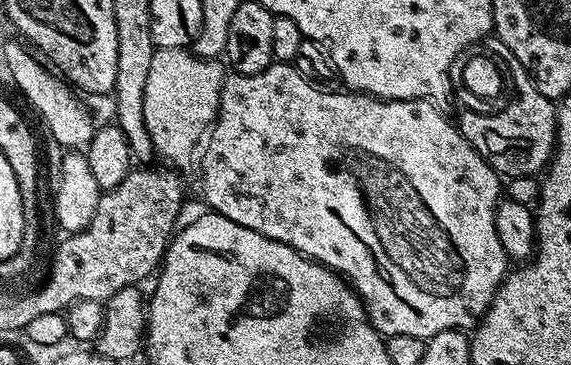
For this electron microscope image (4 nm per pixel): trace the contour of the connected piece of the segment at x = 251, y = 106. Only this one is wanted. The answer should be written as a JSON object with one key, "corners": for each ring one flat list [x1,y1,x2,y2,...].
{"corners":[[275,62,269,69,260,74,232,73,230,76,224,77,223,91,219,97,219,113,215,115,214,123,209,130,209,137,202,147,201,158,203,154,203,163,199,166,199,182,203,185,204,200,211,205,208,207,210,207,214,213,233,220,233,224,241,224,253,232,261,232,261,236,265,236,269,240,277,240,281,244,293,248,298,254,303,255,303,257,311,258,314,262,320,262,321,265,329,267,330,270,334,270,336,274,346,279,351,289,354,290,365,303,365,309,369,315,371,327,387,338,392,338,393,336,417,336,418,338,426,340,437,336,437,332,445,332,446,330,470,331,479,325,480,318,483,317,488,306,491,305,495,293,499,291,499,285,503,283,504,278,506,278,509,273,509,259,505,248,501,248,501,240,497,236,497,228,495,227,495,209,497,209,501,201,501,193,499,194,500,175,496,174,495,169,474,150,469,144,469,140,465,140,465,136,459,131,458,125,456,125,452,119,450,122,450,120,443,115,444,111,440,109,440,107,434,106,432,102,427,101,426,98,385,102,382,98,372,98,370,94,360,94,358,92,334,94,333,91,327,89,331,88,320,88,314,82,306,82,301,76,301,72,297,72,294,65,286,62]]}

